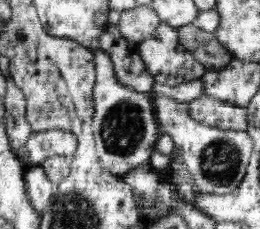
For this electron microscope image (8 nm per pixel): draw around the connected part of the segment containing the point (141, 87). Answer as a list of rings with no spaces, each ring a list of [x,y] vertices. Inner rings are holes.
[[[108,24],[102,31],[98,49],[113,62],[117,85],[131,92],[151,94],[154,82],[145,72],[145,65],[136,50],[137,44],[128,42],[117,25]]]

